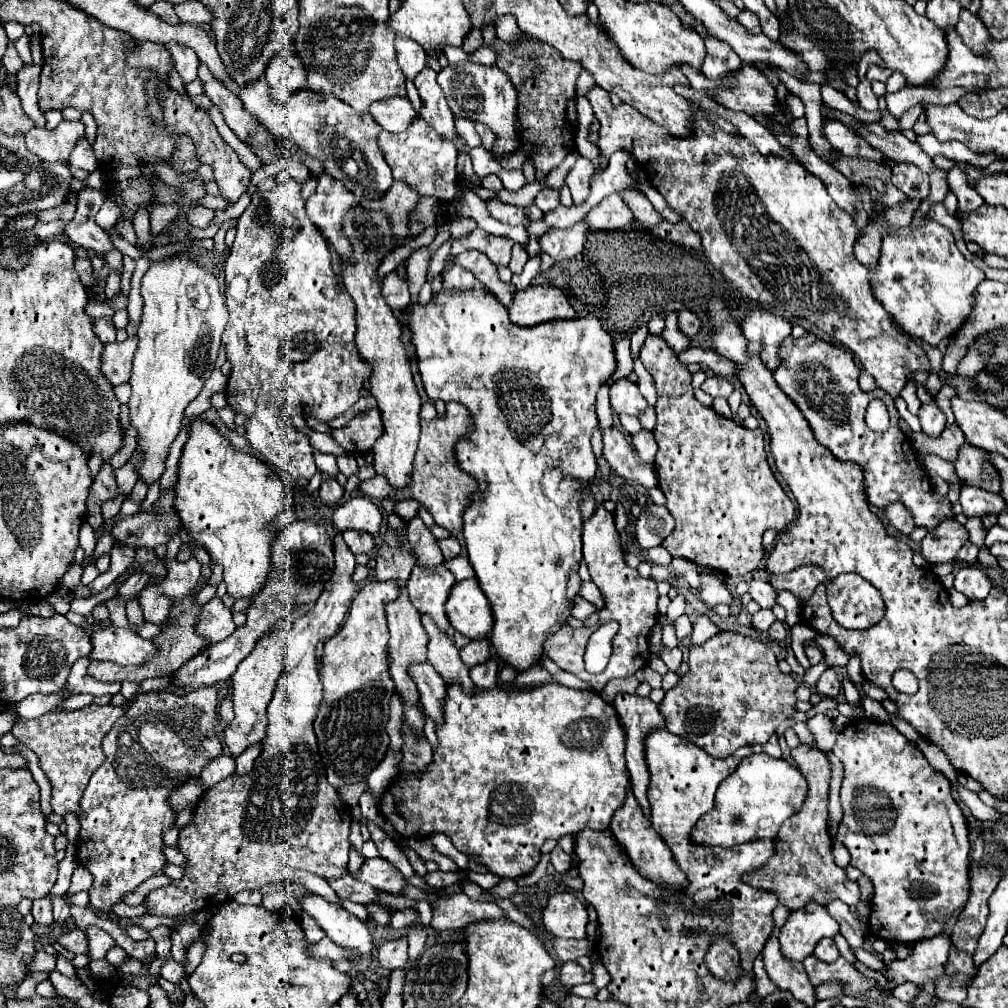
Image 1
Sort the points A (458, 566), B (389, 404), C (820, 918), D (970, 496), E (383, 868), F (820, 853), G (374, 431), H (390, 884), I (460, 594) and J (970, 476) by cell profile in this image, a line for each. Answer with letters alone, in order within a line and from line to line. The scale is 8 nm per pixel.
A
B
C
D
E H
F
G
I
J

